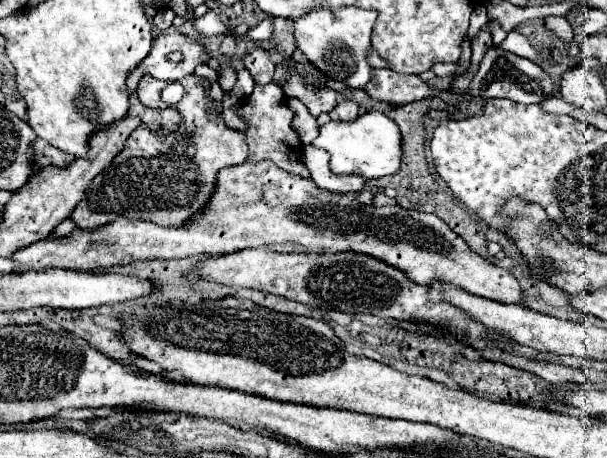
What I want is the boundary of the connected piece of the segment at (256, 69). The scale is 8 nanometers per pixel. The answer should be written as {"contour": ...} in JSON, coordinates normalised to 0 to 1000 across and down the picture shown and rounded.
{"contour":[[[418,105],[395,127],[399,144],[415,162],[422,183],[442,183],[451,166],[451,135],[435,105]]]}

